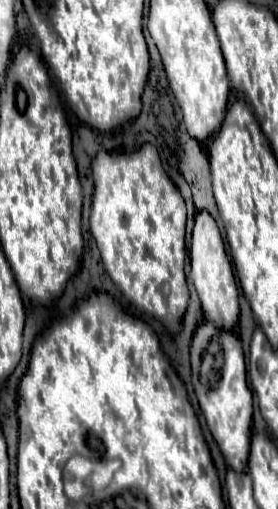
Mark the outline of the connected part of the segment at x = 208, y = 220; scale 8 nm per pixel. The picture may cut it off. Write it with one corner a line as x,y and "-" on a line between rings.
201,211
195,217
195,227
193,227
193,237
191,237
191,279
193,279
193,285
201,299
205,319
217,323
219,327
223,327
227,331
235,329
235,323
239,317
239,305
237,305
239,289
235,283
233,267
231,267
227,251
225,251
223,237
219,233
215,219
209,215
209,211

